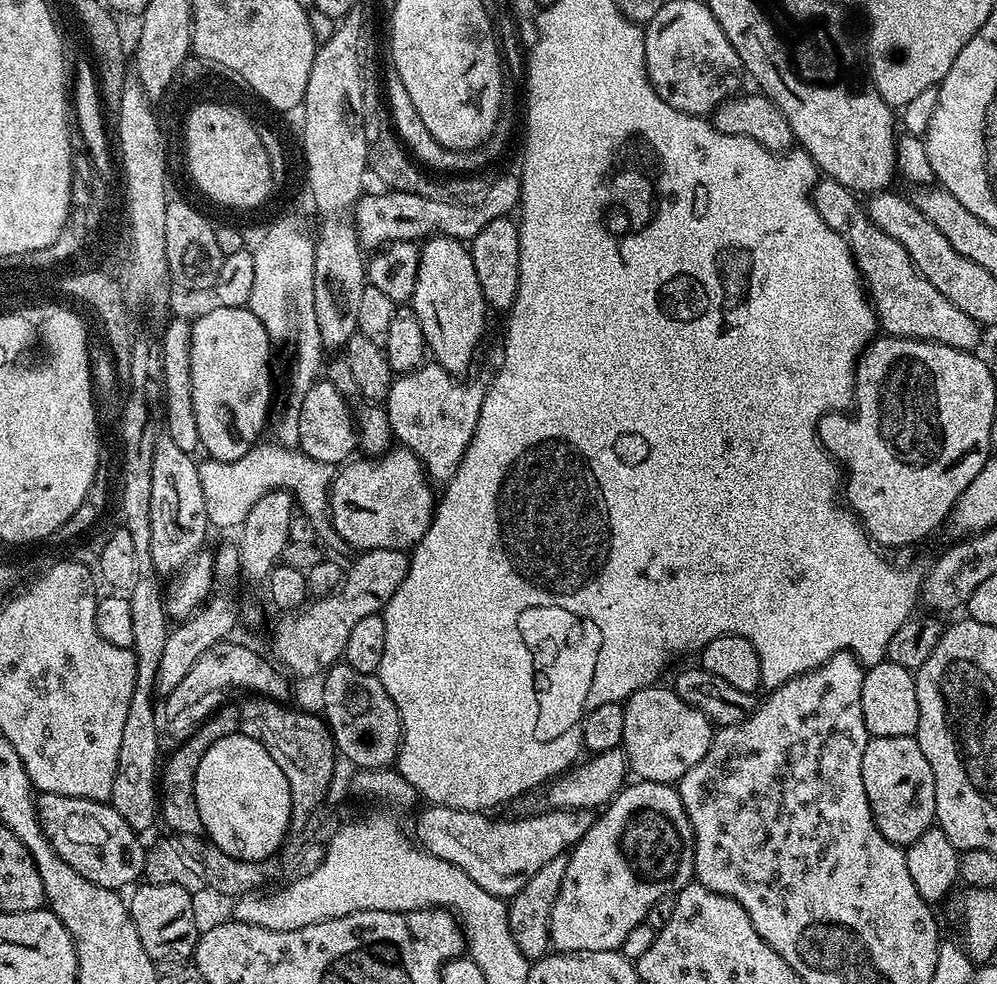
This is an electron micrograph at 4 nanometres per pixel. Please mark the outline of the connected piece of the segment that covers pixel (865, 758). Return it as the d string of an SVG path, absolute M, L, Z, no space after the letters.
M915 736L871 737L866 754L862 754L862 786L866 786L866 798L882 838L907 846L933 827L936 818L934 770L930 770L930 762L926 762L926 754L922 754L922 746L918 746Z

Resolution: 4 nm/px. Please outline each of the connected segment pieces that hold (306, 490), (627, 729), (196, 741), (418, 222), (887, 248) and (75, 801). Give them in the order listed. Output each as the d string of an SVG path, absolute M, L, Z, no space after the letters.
M277 442L264 443L256 443L246 455L234 462L206 458L199 463L209 525L233 529L241 527L258 499L268 492L287 491L292 493L301 515L313 523L317 537L327 547L341 547L342 541L332 528L328 510L329 490L338 471L337 465L319 462L298 448L284 447Z
M660 687L640 688L623 701L622 747L633 777L675 785L710 750L714 725L694 706L682 702L671 687Z
M220 708L211 713L191 734L183 737L180 744L172 753L167 753L160 770L160 816L169 824L173 833L184 838L196 838L204 831L202 818L196 809L196 795L194 794L194 782L198 774L198 762L202 762L202 754L210 750L218 738L235 733L240 726L241 709Z
M500 176L484 193L469 204L453 204L451 199L419 196L391 190L379 190L373 196L361 195L354 209L356 238L364 250L379 250L385 244L399 240L423 241L433 236L449 236L455 240L471 242L494 218L515 213L520 202L520 177Z
M827 178L817 179L812 187L812 205L818 214L822 214L822 222L830 226L837 234L848 243L853 258L856 260L856 268L860 272L861 281L866 289L866 295L872 301L872 308L876 312L879 327L889 336L901 336L907 340L932 340L935 344L945 344L951 348L957 348L963 352L973 351L980 340L981 325L976 323L970 314L962 314L946 294L941 294L931 282L914 266L910 254L902 250L902 242L894 242L890 234L878 230L868 219L868 213L858 201L857 193L849 192L846 186Z
M44 790L36 796L36 819L40 821L53 852L62 858L62 862L74 866L82 878L113 890L124 890L127 884L135 885L141 879L146 844L140 841L143 839L128 825L126 818L122 818L122 814L112 808L111 803L87 800L81 796L63 796L54 790Z

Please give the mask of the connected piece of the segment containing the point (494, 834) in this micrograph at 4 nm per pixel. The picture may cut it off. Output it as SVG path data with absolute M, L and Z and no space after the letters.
M440 804L424 807L428 808L416 816L416 844L434 857L458 866L484 892L501 898L518 894L550 858L558 858L575 848L594 819L586 808L555 808L512 820L491 820L488 817L491 815L484 812L444 808Z

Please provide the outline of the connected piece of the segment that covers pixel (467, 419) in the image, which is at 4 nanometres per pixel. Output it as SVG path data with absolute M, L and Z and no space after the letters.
M425 362L412 372L397 375L390 386L386 413L391 435L424 463L432 482L447 482L455 476L478 426L485 385L460 384L460 380L440 364Z

